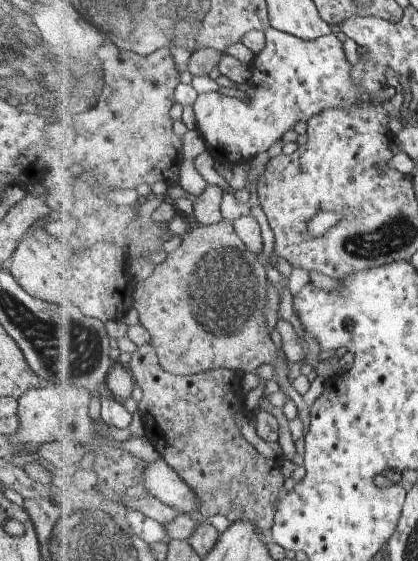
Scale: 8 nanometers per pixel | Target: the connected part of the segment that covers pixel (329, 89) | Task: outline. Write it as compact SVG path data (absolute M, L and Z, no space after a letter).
M273 27L265 33L266 46L252 61L252 65L261 73L253 75L253 82L249 83L250 94L208 92L201 94L193 107L198 121L198 131L204 135L207 142L215 144L231 164L249 163L260 153L269 151L277 141L282 141L285 133L295 129L299 121L307 123L318 113L335 108L352 110L362 102L376 103L373 102L373 94L364 92L364 89L354 80L353 65L347 61L343 43L337 39L335 30L329 35L314 40L306 40Z

